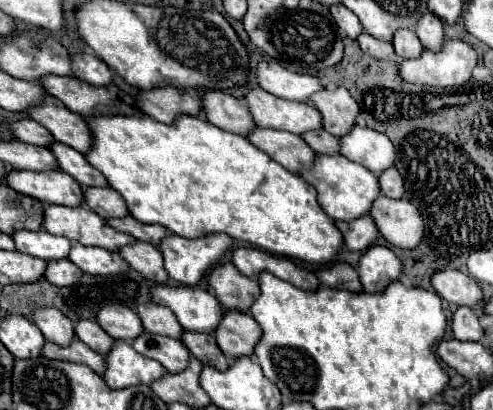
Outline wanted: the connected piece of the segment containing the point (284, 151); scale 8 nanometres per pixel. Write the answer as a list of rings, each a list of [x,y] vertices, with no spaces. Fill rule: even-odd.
[[[255,126],[245,138],[291,172],[311,168],[311,162],[315,160],[315,152],[303,144],[301,136],[291,132]]]

